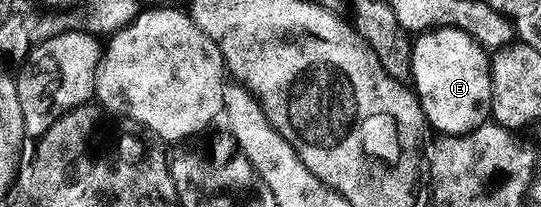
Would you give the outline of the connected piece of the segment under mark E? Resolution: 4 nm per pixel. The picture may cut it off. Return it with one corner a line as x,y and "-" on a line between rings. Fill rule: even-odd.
462,29
428,30
413,41
412,88
421,101
425,120
441,135
469,133
490,120
490,54

